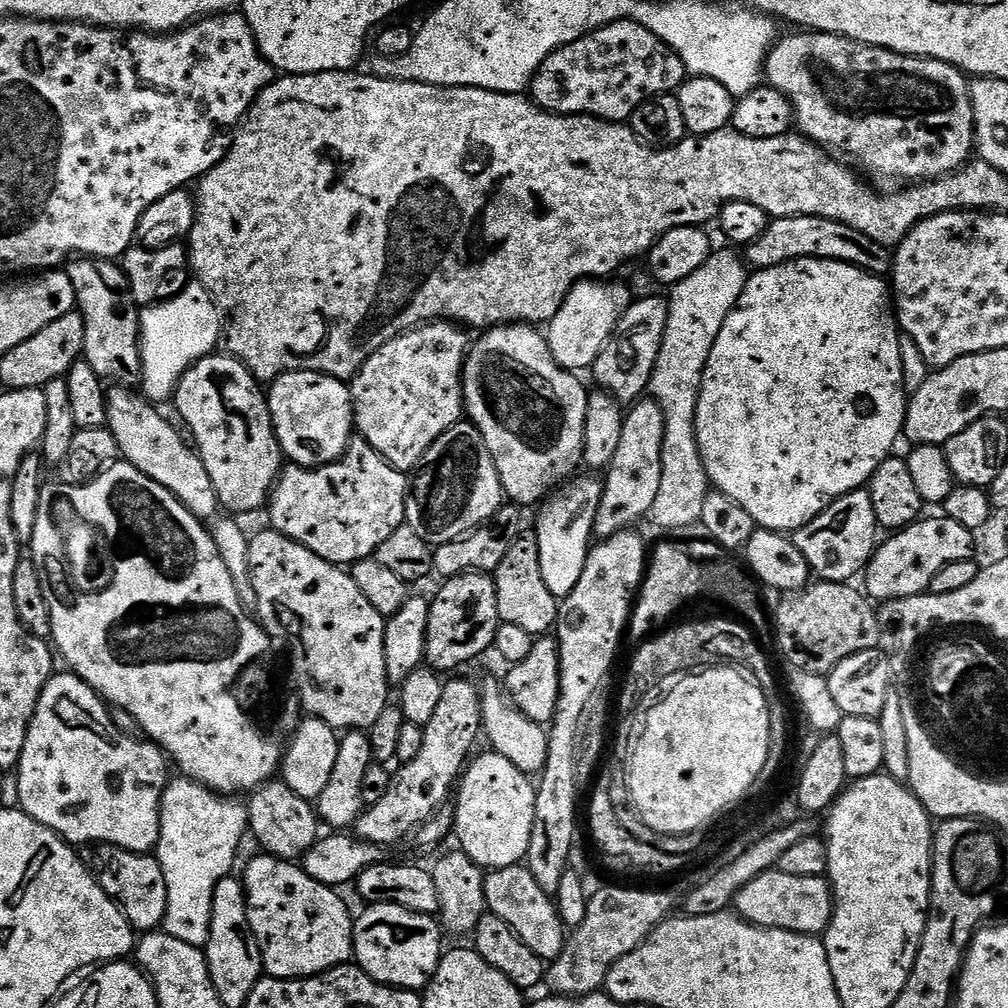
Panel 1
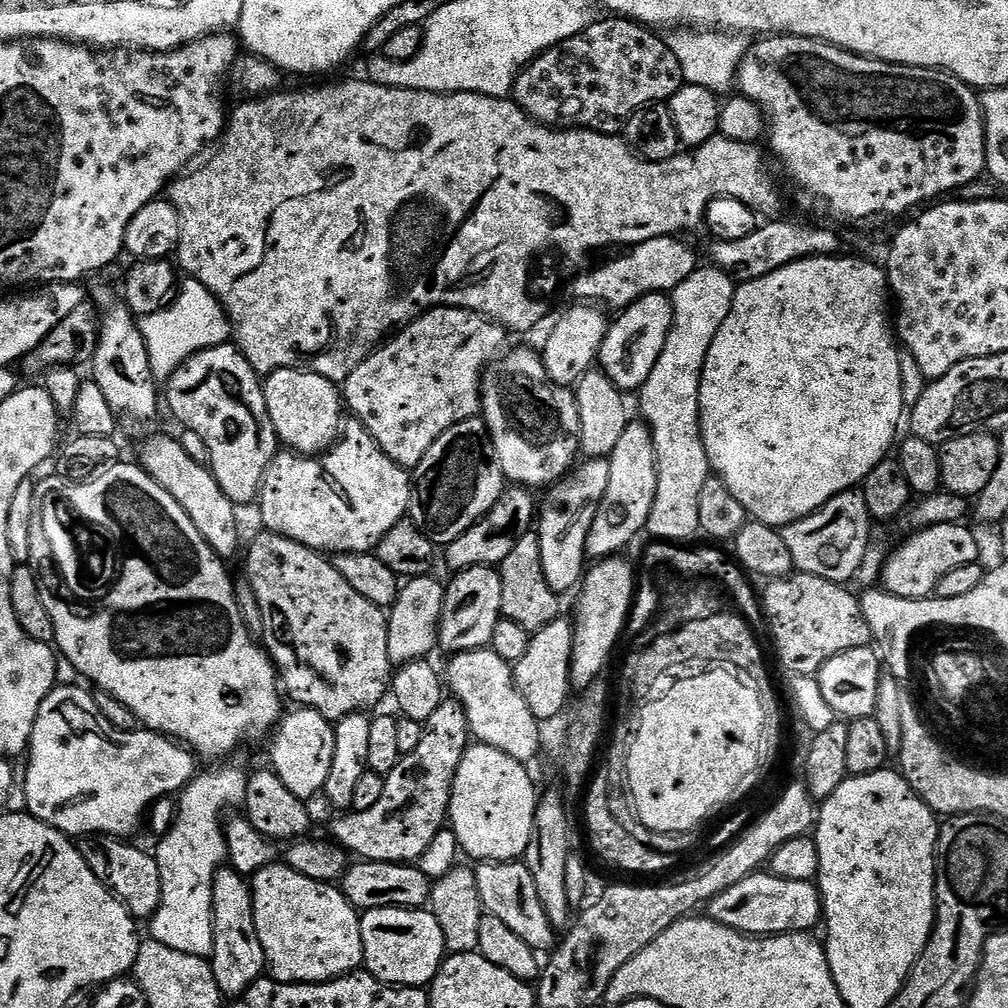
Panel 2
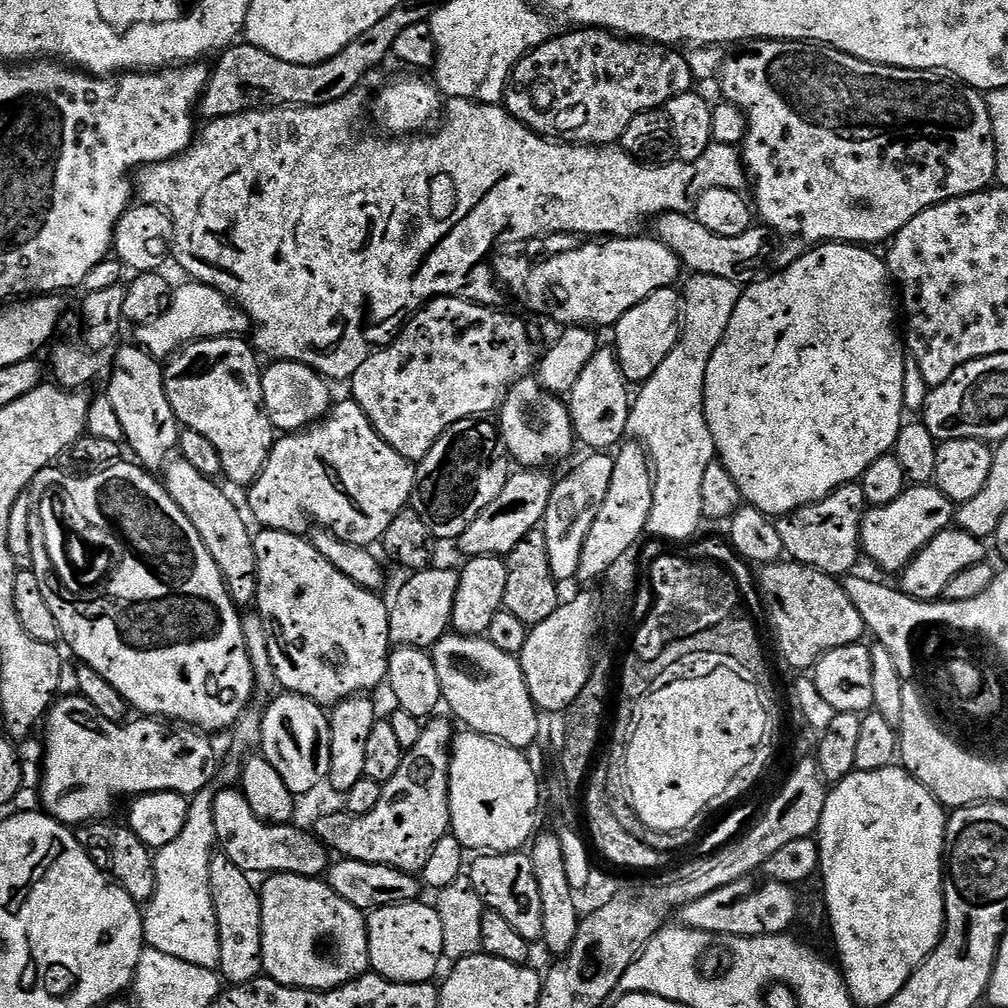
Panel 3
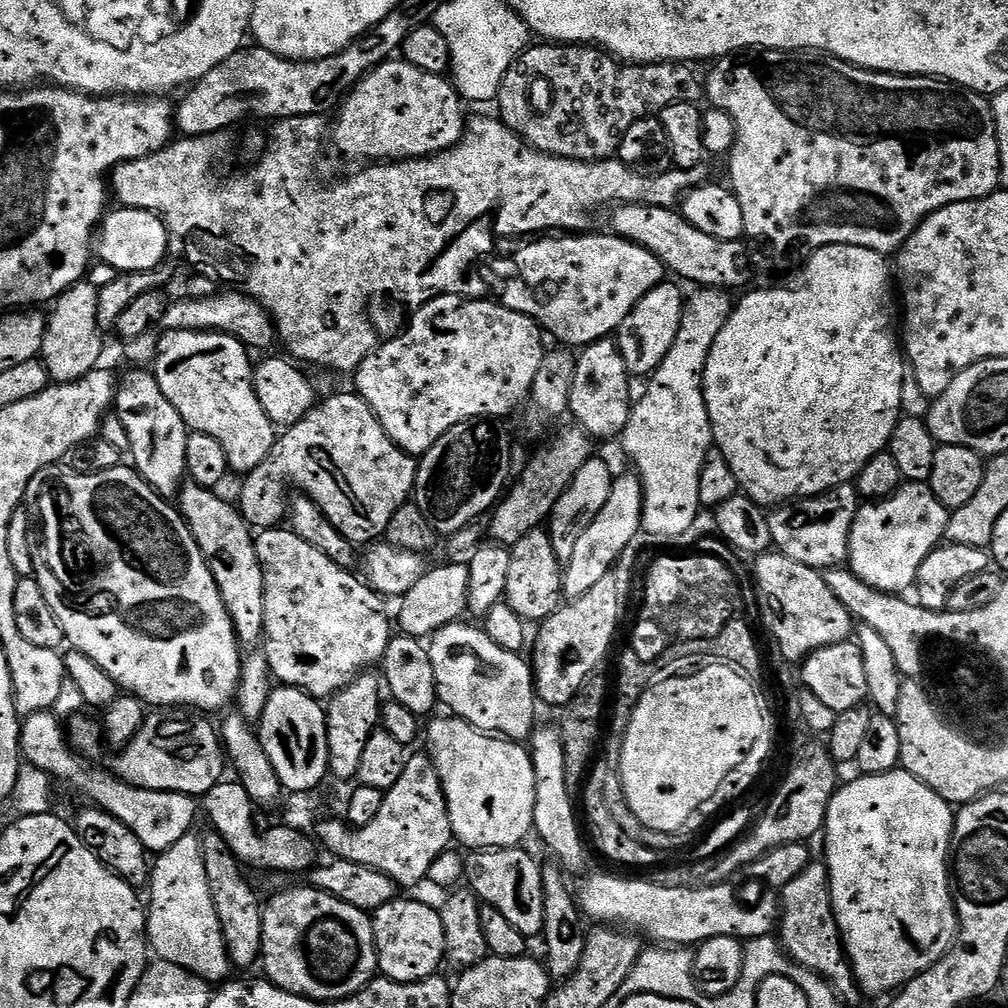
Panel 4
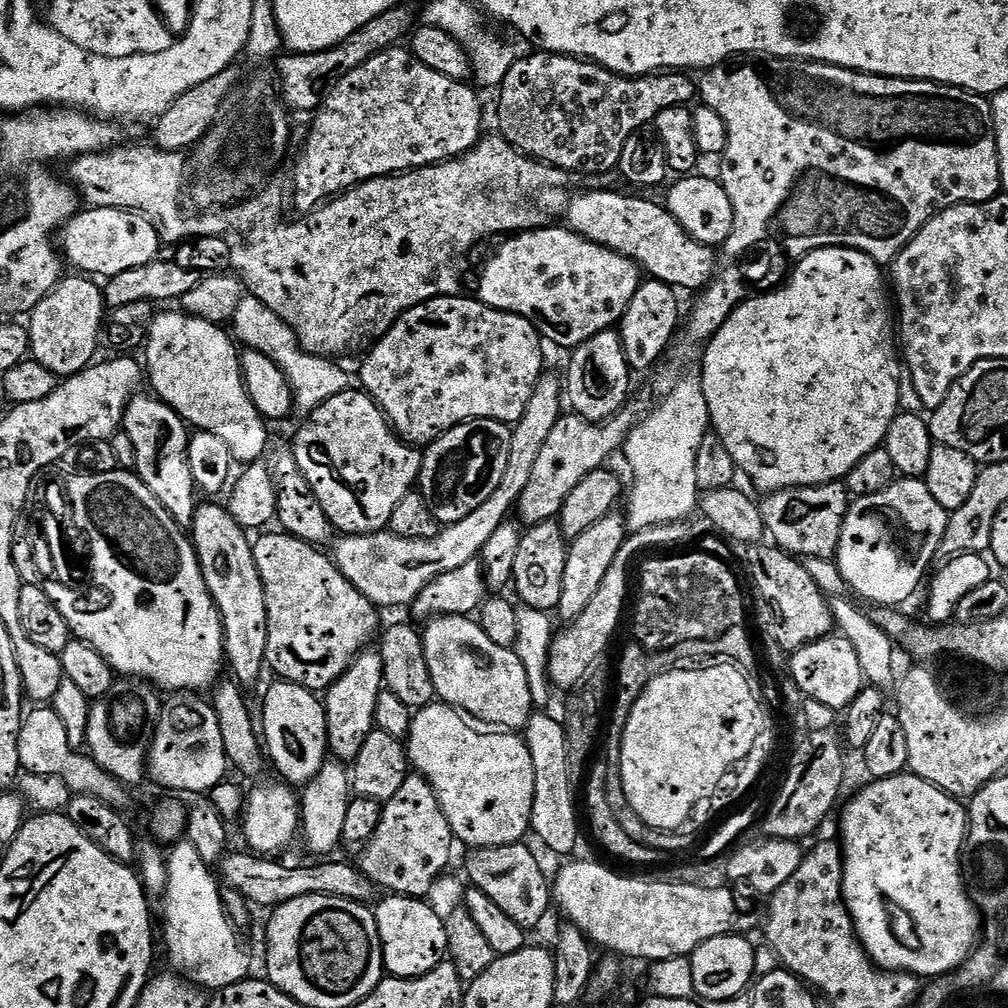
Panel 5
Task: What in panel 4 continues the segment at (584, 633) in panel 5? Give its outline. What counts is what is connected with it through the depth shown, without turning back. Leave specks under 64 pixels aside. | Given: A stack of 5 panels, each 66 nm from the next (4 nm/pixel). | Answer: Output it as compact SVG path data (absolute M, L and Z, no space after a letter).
M609 574L586 594L576 600L561 603L559 610L539 625L536 645L530 663L536 695L541 701L553 704L556 710L571 702L574 694L588 681L588 675L601 667L612 648L616 627L620 624L620 584Z

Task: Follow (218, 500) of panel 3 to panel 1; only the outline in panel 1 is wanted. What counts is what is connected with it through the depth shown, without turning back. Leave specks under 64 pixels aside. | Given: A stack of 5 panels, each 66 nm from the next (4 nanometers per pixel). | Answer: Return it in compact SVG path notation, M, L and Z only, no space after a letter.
M109 387L106 397L106 426L114 434L114 442L118 442L121 457L127 463L133 464L142 474L146 474L146 478L170 490L170 494L174 494L174 498L178 498L178 502L182 502L182 506L186 506L186 510L190 510L201 522L208 522L208 519L211 521L217 515L215 512L218 512L220 503L212 489L210 476L206 474L206 466L202 466L199 452L190 447L185 437L185 441L180 437L181 429L172 428L171 422L162 413L155 412L152 409L155 407L131 387Z

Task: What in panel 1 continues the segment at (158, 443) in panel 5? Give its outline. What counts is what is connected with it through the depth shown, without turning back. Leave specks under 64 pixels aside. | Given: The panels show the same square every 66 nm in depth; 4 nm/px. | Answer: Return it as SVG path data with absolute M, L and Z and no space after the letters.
M76 258L67 265L66 271L76 295L76 308L84 318L82 359L101 380L116 386L136 386L140 384L138 308L132 303L124 268L118 265L110 260Z

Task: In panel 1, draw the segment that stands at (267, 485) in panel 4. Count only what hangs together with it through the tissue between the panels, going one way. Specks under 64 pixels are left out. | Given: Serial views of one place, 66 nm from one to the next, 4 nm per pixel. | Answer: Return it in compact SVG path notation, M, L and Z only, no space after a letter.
M356 438L348 445L348 449L343 456L332 464L327 464L321 468L299 468L296 464L288 464L277 476L276 482L272 486L272 494L266 505L266 513L268 512L268 520L272 523L269 524L271 531L281 532L286 538L306 546L306 550L318 554L318 558L322 558L326 562L337 566L351 566L359 562L359 560L375 557L378 546L382 546L382 542L386 542L386 538L390 538L390 534L394 534L394 530L405 527L404 505L408 503L409 491L409 477L405 473L398 471L394 466L390 466L366 441Z

